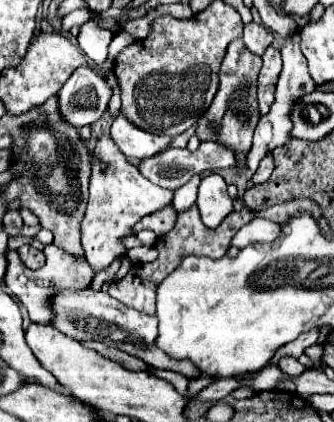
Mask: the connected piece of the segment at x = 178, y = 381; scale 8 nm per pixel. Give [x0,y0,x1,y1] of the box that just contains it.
[149,368,192,398]

